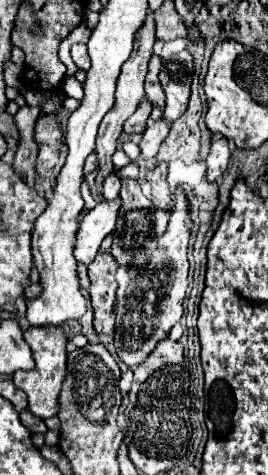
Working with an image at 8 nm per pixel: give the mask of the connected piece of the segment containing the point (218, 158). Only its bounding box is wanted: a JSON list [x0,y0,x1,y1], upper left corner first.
[206,135,230,181]

